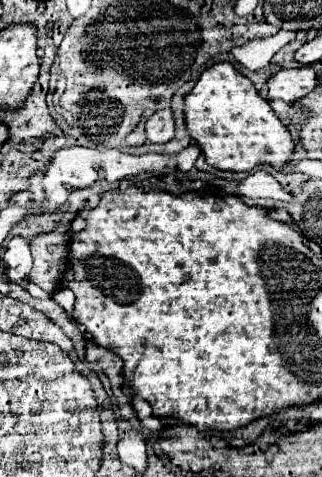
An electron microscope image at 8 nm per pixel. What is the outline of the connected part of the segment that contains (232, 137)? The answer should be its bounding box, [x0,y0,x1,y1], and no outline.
[185,63,295,173]

